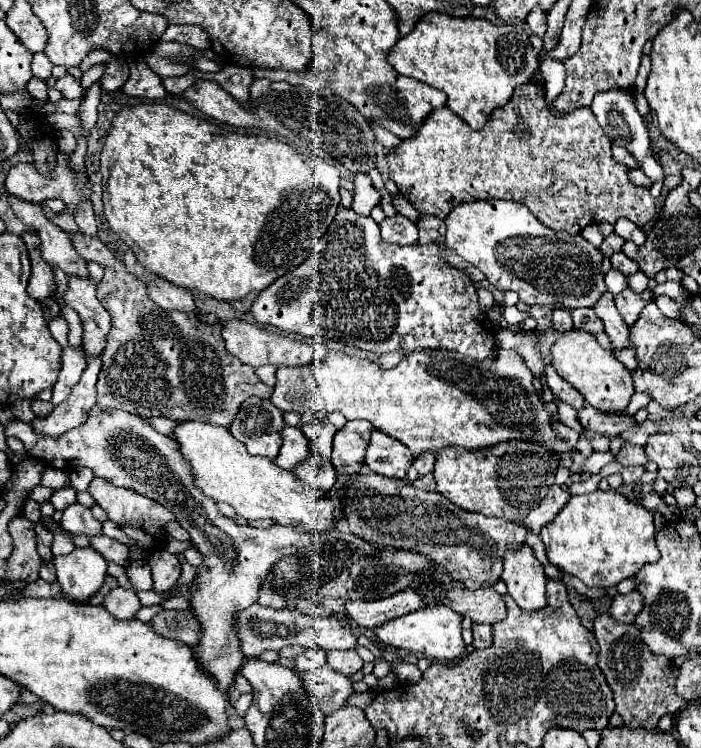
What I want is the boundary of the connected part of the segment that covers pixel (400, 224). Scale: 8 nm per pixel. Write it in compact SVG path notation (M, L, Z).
M393 216L386 217L383 222L381 222L381 238L385 242L395 242L395 244L401 244L405 246L407 242L413 244L415 242L415 224L405 218L405 216Z

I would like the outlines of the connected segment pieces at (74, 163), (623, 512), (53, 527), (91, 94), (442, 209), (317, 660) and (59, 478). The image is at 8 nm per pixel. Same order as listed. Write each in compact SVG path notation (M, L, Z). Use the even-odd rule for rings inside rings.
M78 135L76 140L77 148L75 148L75 152L71 155L71 167L78 172L84 172L87 141L83 135Z
M595 490L591 494L571 496L565 508L541 528L541 540L553 566L561 568L565 574L577 576L591 588L617 586L621 580L641 570L643 564L659 560L653 514L617 490Z
M52 517L39 518L40 522L46 523L49 526L49 530L53 534L53 543L52 543L52 553L56 556L67 555L74 550L76 547L66 531L64 531L59 523L53 520Z
M95 82L91 88L85 90L85 98L83 98L81 108L79 108L79 116L81 116L81 122L83 122L83 132L85 132L85 136L89 134L89 130L91 130L93 124L97 122L99 98L101 98L101 82Z
M527 82L517 86L511 100L505 106L495 108L489 118L491 120L481 130L471 130L449 108L435 108L417 128L415 136L401 140L395 148L385 148L389 178L419 212L445 218L459 202L489 198L517 200L547 228L563 230L573 236L593 222L605 220L613 224L617 218L629 218L637 226L645 226L655 216L655 202L649 188L635 186L627 178L629 168L611 158L609 138L601 132L601 126L589 108L581 108L579 114L557 118L547 110L543 87Z
M319 648L305 650L305 652L301 652L295 658L295 662L297 662L295 670L299 670L299 672L303 672L303 670L307 672L307 670L313 670L313 668L321 668L325 664L325 650L319 650Z
M45 468L45 472L43 472L43 486L53 488L53 490L61 490L61 488L69 488L71 480L69 480L69 474L65 470Z

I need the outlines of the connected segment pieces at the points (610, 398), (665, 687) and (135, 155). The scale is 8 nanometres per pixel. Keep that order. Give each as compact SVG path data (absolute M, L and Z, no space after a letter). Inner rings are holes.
M577 328L561 332L559 340L551 348L551 366L559 376L571 382L593 408L603 412L625 410L631 394L635 392L631 372L627 372L627 368L615 358L615 354L601 348L593 334L581 332Z
M601 614L593 624L593 632L601 648L597 660L599 668L605 674L609 688L613 690L615 712L627 726L643 726L653 730L657 728L657 722L663 714L675 716L683 708L681 698L675 696L675 664L665 656L649 652L635 624L617 624L611 616Z
M137 104L123 108L111 126L111 132L105 138L105 146L101 152L101 176L103 176L103 212L105 218L115 234L119 234L121 239L129 246L136 255L139 264L147 268L153 274L159 274L167 282L189 288L189 290L199 290L215 300L241 300L249 292L261 292L267 286L271 286L279 276L285 272L291 272L299 264L303 264L311 252L313 252L313 242L319 240L327 228L331 226L337 208L339 208L339 170L331 164L327 164L321 158L313 156L303 156L299 154L293 146L267 138L267 136L255 136L255 134L239 134L239 132L219 132L219 124L213 124L209 120L191 116L187 112L181 112L173 106L165 104Z

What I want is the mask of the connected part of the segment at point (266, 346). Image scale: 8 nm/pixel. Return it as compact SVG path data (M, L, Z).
M227 320L221 326L223 332L223 340L225 340L225 348L237 356L243 364L249 364L253 368L263 366L263 364L273 364L273 366L305 366L311 360L321 360L325 354L317 354L315 346L309 346L307 342L295 340L293 336L281 336L281 334L273 334L265 328L259 328L255 324L243 322L243 320Z

